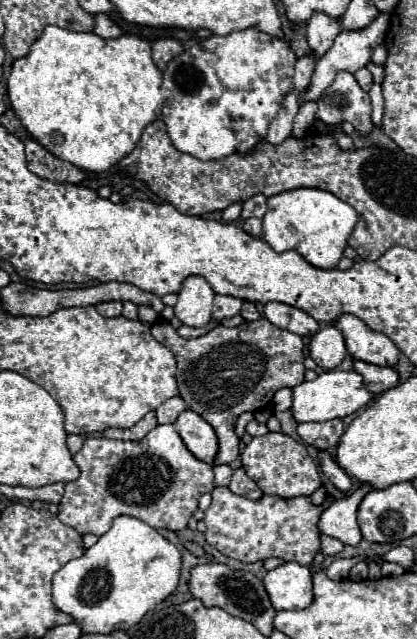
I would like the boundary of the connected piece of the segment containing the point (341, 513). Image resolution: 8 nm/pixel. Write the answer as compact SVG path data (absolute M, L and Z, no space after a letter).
M361 484L355 492L347 494L345 498L333 502L321 516L319 520L319 530L325 536L337 538L343 544L349 546L357 546L363 536L361 536L361 528L357 522L357 508L363 500L363 496L373 490L369 484Z

